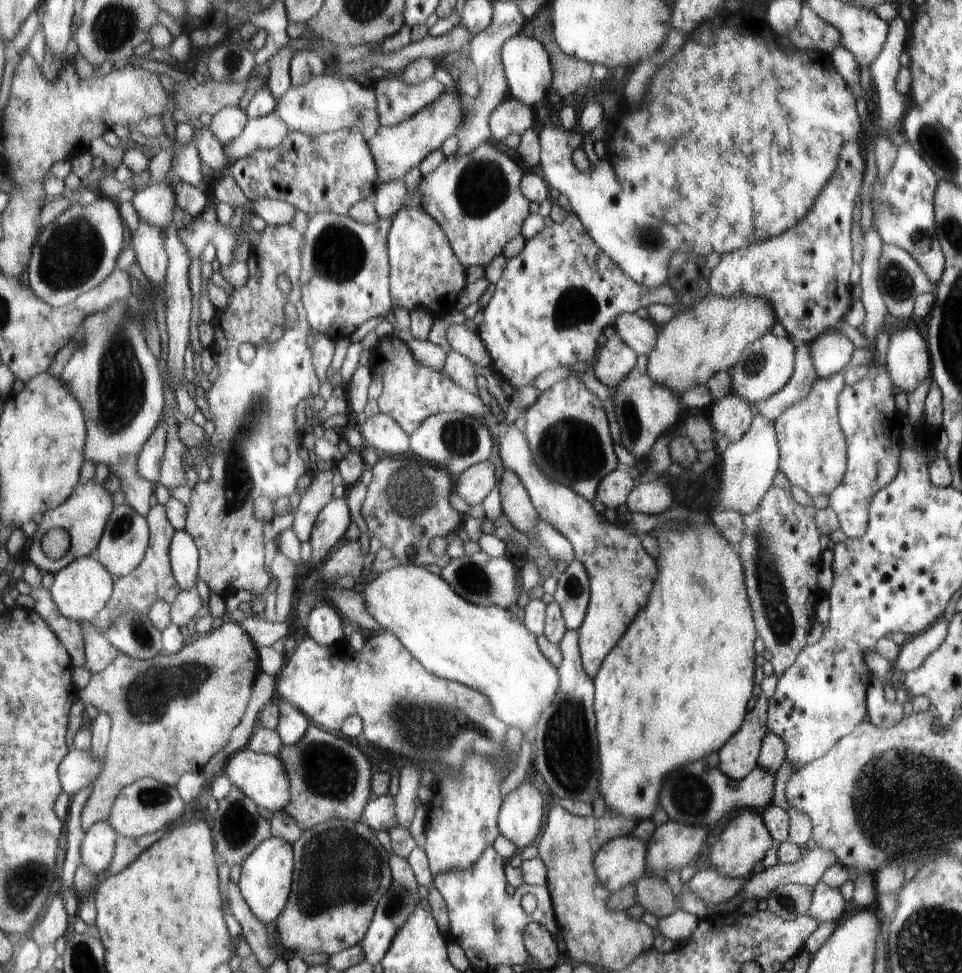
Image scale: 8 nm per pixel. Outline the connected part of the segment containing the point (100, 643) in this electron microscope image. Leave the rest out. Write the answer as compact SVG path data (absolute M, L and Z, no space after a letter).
M94 622L80 624L85 630L87 640L85 667L91 670L94 675L100 674L118 658L120 650L97 629Z

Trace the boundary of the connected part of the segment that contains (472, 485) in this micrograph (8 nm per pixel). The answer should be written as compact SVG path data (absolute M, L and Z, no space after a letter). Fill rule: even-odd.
M497 458L485 460L468 470L461 472L457 478L456 496L460 496L471 505L480 504L496 486Z

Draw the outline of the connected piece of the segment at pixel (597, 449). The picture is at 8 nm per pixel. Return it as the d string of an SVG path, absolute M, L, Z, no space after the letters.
M572 375L543 391L534 404L527 407L524 416L526 418L525 435L529 439L530 448L542 472L545 472L550 480L566 485L586 500L592 502L596 499L596 488L599 488L601 480L616 468L616 456L614 456L610 432L608 432L609 420L606 420L602 402L588 392L577 376Z

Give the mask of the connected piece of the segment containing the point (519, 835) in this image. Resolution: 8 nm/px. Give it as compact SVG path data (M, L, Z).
M524 782L510 792L501 804L499 826L502 836L520 851L538 838L542 818L544 810L540 794L534 786Z

